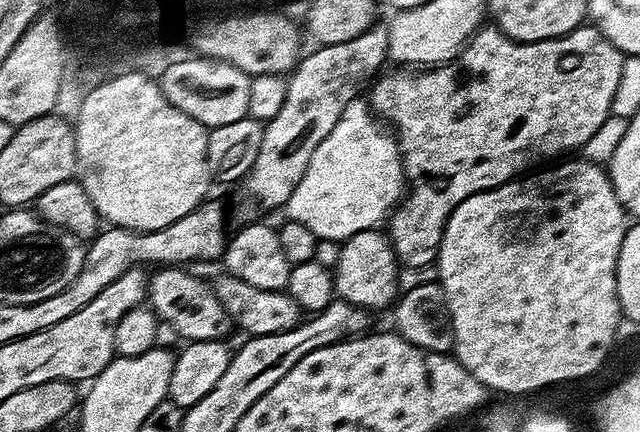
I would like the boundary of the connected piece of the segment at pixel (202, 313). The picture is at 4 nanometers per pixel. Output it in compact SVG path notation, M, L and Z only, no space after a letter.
M166 266L155 271L156 275L148 278L147 301L151 309L155 310L156 317L165 327L177 330L188 342L214 342L227 339L228 329L233 329L233 322L228 318L226 308L222 308L222 300L218 300L213 283L203 282L196 274L191 274L191 269L179 266Z

